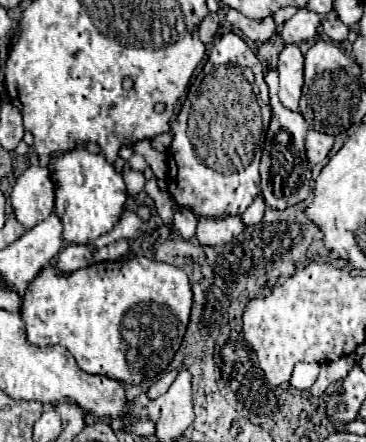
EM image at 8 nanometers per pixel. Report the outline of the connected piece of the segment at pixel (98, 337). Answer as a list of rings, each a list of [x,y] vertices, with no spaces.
[[[95,263],[69,275],[63,275],[55,265],[47,265],[25,295],[21,319],[33,345],[57,343],[65,347],[85,373],[141,383],[143,379],[155,379],[171,363],[185,335],[191,303],[193,293],[185,271],[167,263]]]

